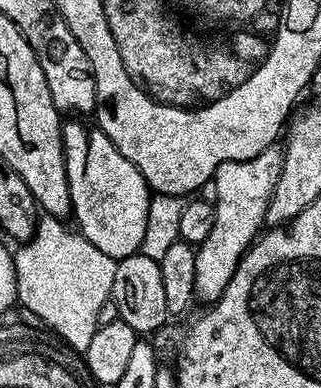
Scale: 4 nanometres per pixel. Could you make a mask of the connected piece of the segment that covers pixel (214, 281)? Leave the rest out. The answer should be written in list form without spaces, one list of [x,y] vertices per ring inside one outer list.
[[[274,145],[263,149],[263,153],[250,159],[227,161],[219,165],[217,172],[213,174],[211,181],[215,185],[217,194],[217,202],[213,204],[214,224],[206,239],[196,248],[193,293],[198,304],[216,303],[223,289],[227,289],[231,277],[235,277],[235,269],[239,261],[262,234],[267,205],[279,181],[282,154],[282,148]]]

